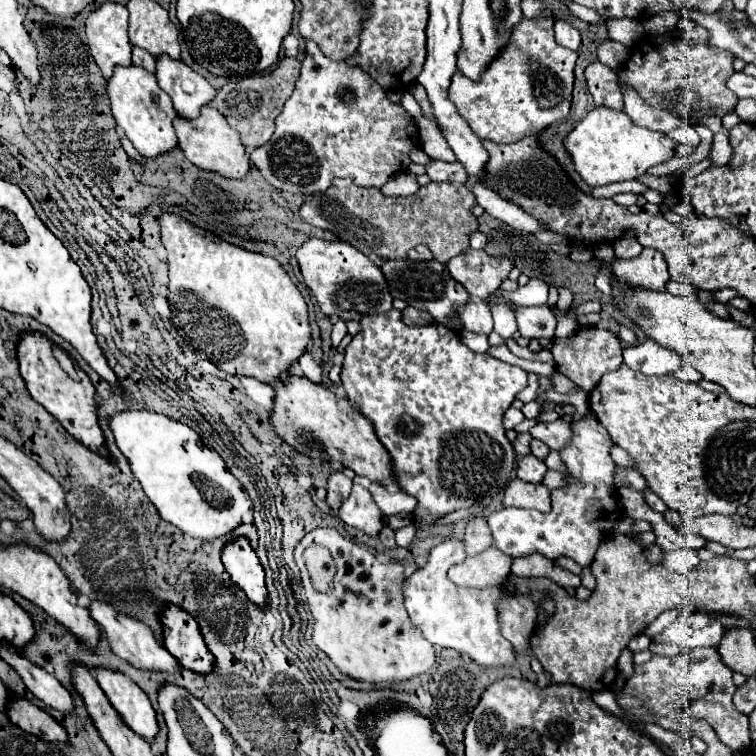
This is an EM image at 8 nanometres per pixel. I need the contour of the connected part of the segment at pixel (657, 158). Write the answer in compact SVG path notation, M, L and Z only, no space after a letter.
M608 107L592 109L572 133L562 139L574 169L590 187L608 185L614 181L630 181L644 175L650 167L668 161L674 155L674 141L664 133L636 127L624 111L612 111Z

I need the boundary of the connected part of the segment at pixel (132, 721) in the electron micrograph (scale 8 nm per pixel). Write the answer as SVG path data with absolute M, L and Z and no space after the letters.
M98 665L94 667L94 675L112 707L124 719L124 723L134 733L152 743L154 735L158 733L158 723L146 693L130 677L126 677L116 669L106 669Z

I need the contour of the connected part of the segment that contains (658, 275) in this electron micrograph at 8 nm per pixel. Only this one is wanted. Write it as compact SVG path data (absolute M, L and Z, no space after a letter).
M599 243L593 248L594 257L601 257L603 261L612 264L612 271L622 281L630 283L632 287L664 291L670 275L664 257L656 249L644 247L642 253L634 259L615 259L612 246Z

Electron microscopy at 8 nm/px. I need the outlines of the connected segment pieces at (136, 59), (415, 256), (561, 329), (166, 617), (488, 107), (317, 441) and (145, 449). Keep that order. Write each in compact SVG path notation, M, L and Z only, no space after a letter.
M140 47L132 49L132 63L138 67L144 67L146 71L152 71L152 73L156 71L156 59L148 51L142 51Z
M418 245L408 253L408 259L412 259L412 261L430 261L432 253L430 253L430 249L426 245Z
M560 317L556 327L556 337L572 337L578 331L578 323L570 317Z
M164 607L160 623L164 623L164 647L170 655L176 655L182 667L196 673L212 671L214 657L206 649L200 627L192 615L180 611L180 607Z
M524 17L514 29L510 45L488 65L478 83L458 73L452 77L448 99L480 139L516 143L544 131L570 113L578 55L556 43L552 27L554 19Z
M290 375L284 385L276 387L272 425L288 445L308 457L322 461L340 461L356 475L368 477L374 483L394 479L392 457L388 451L384 451L384 445L376 437L372 423L364 415L356 413L350 401L338 399L324 385L316 385L304 377Z
M128 409L128 411L114 413L108 419L108 427L112 429L118 449L128 459L132 475L142 485L150 503L158 509L162 519L176 525L182 533L198 539L216 539L236 529L240 523L244 523L244 513L252 511L252 501L248 499L240 481L226 469L222 457L214 449L204 445L200 435L188 425L182 425L154 411Z

